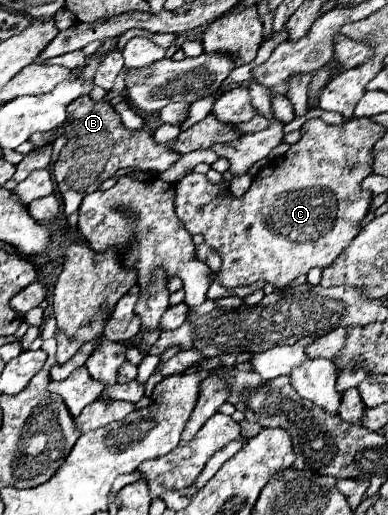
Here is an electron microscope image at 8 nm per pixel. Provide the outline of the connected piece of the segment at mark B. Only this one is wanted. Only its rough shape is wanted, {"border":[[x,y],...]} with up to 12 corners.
{"border":[[111,103],[69,107],[53,177],[63,213],[119,169],[165,171],[181,155],[123,127]]}

